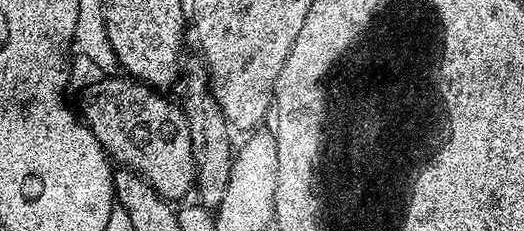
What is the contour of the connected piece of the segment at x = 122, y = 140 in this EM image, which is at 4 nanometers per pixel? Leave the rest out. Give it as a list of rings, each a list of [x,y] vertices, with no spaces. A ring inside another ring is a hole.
[[[129,76],[100,79],[83,91],[78,109],[109,158],[138,172],[166,200],[177,201],[192,193],[196,168],[183,108],[174,105],[159,90]]]

